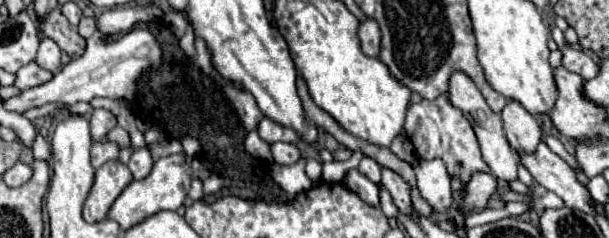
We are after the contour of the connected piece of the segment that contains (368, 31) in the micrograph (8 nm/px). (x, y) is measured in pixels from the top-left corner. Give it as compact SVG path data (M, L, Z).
M366 20L360 24L360 30L358 30L358 36L360 36L360 42L362 42L362 52L366 56L378 56L380 52L380 28L374 20Z

